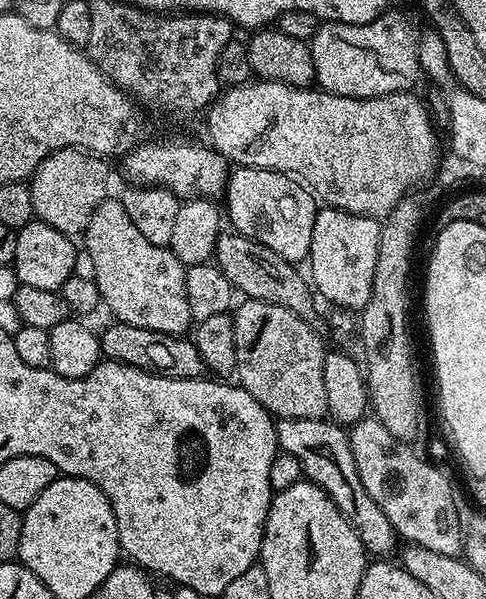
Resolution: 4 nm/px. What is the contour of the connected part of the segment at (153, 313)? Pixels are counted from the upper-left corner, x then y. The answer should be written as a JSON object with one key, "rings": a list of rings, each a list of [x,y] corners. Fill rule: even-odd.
{"rings":[[[105,198],[90,214],[90,222],[82,233],[83,251],[90,254],[94,261],[94,280],[100,291],[103,307],[113,312],[115,319],[121,324],[129,324],[142,330],[158,330],[162,334],[184,336],[193,327],[190,314],[190,302],[186,298],[186,265],[172,253],[172,249],[154,246],[146,242],[145,236],[130,222],[130,214],[120,205],[119,199]]]}

